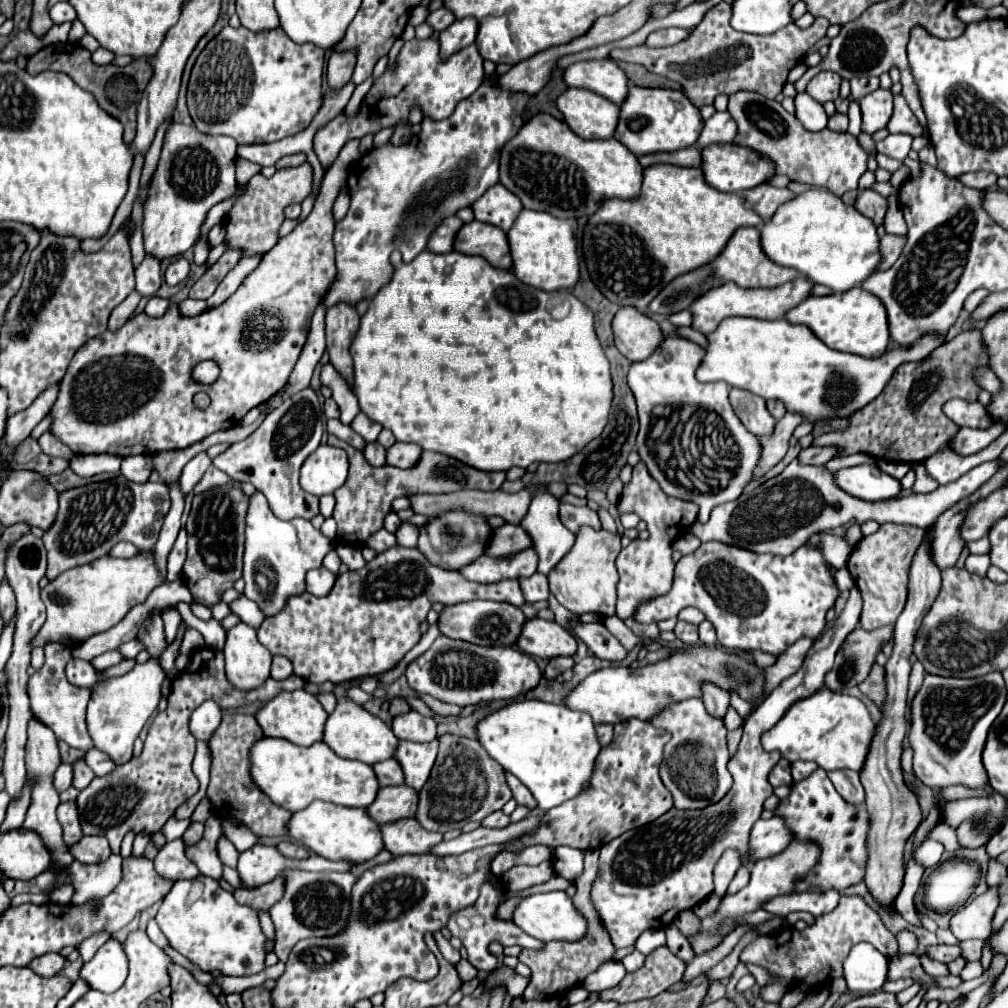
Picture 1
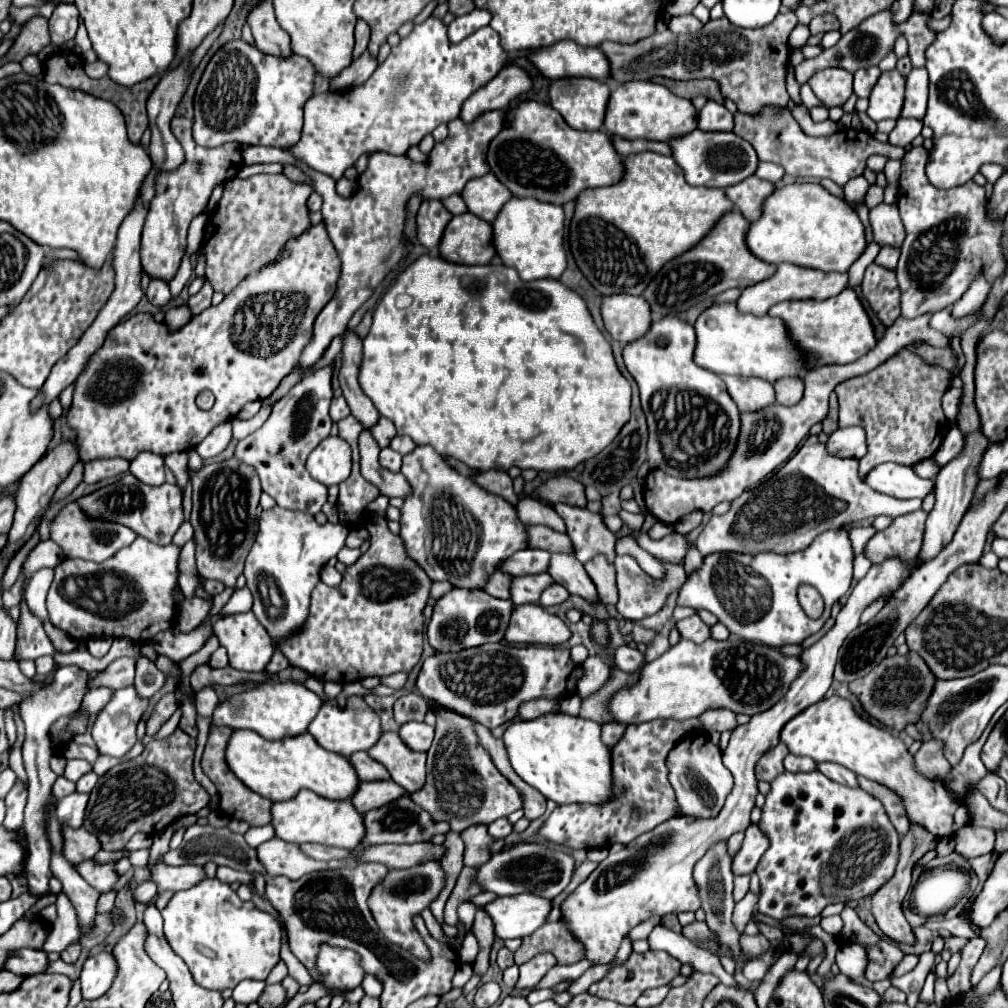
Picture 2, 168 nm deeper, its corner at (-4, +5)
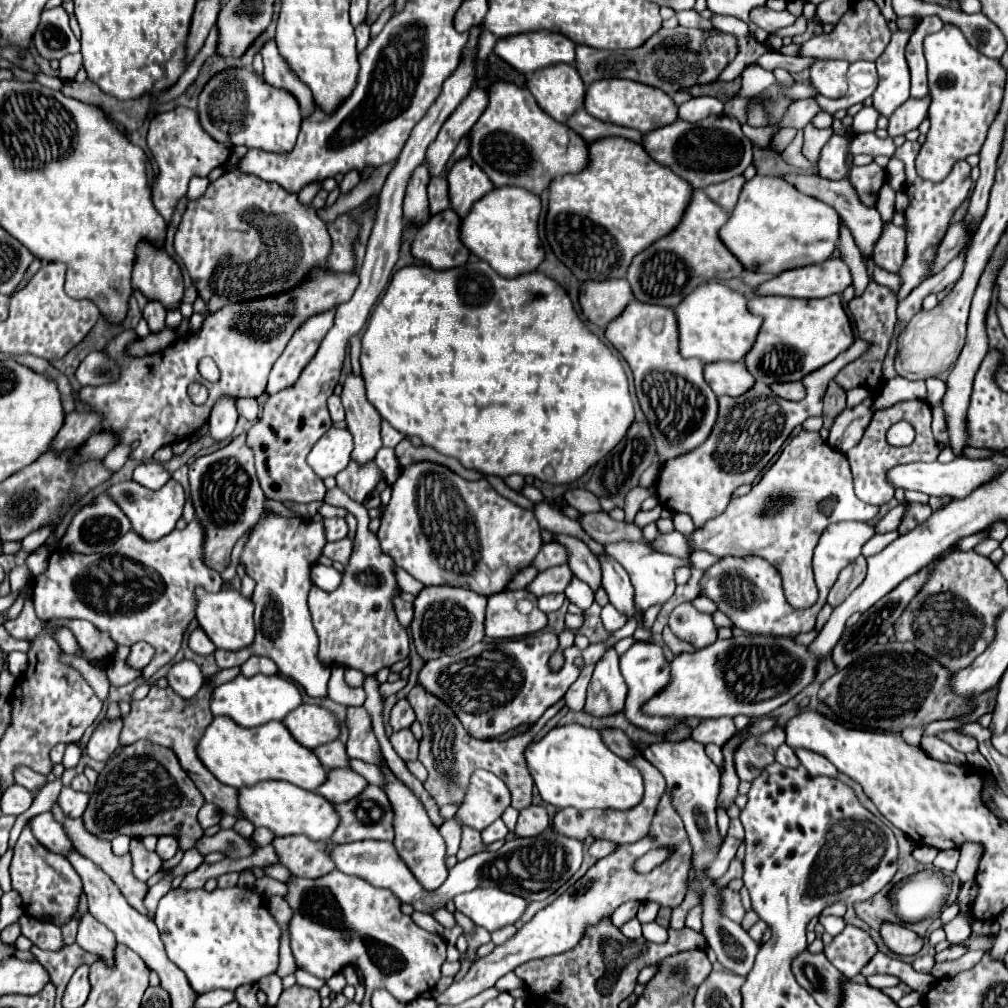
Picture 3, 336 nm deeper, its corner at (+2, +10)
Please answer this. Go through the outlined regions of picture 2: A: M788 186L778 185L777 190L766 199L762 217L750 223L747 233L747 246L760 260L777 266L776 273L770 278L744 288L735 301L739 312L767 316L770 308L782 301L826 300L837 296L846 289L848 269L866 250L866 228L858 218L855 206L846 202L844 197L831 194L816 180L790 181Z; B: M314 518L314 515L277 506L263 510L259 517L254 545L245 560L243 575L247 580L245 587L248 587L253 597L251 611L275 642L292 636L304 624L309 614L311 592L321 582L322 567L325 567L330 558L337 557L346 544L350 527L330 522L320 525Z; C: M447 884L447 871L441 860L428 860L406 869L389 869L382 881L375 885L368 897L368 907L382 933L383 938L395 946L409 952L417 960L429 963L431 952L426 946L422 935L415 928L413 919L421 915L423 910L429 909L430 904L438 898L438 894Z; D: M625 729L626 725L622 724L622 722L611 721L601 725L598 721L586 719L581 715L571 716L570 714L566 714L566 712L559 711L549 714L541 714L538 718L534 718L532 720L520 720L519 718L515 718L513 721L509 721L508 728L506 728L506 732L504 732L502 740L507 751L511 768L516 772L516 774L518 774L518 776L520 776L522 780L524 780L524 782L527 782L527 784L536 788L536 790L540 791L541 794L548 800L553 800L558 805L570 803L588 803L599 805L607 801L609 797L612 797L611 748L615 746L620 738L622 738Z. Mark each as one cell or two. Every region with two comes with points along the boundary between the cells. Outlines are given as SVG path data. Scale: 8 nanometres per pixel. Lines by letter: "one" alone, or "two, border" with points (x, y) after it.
A: two, border (777, 266), (780, 263), (788, 262), (827, 272), (838, 271), (843, 274), (847, 273)
B: one
C: one
D: two, border (601, 725), (600, 738), (610, 749)

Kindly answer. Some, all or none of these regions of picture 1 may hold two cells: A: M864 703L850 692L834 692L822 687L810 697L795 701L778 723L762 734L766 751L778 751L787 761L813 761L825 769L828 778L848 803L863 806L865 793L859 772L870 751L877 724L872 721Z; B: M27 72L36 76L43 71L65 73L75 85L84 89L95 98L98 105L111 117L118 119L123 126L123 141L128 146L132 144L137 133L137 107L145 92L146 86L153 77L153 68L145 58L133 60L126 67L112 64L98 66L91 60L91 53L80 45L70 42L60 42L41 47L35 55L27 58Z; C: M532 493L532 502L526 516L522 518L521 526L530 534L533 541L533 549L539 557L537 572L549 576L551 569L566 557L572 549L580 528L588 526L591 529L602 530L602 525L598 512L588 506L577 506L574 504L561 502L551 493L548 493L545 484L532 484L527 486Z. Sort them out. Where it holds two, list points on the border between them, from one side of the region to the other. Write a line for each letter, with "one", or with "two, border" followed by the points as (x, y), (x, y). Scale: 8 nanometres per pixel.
A: two, border (827, 772), (844, 768), (858, 772)
B: one
C: two, border (560, 501), (558, 503), (559, 520), (570, 531), (575, 533)

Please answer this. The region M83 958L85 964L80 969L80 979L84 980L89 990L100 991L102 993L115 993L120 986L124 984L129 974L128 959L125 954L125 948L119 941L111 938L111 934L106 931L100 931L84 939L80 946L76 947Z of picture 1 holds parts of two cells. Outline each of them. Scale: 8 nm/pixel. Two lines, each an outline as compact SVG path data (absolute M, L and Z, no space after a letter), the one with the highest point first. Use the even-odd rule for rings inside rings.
M106 931L94 933L87 939L84 939L84 941L80 943L80 946L76 947L76 950L80 952L79 954L83 958L84 962L87 962L96 954L97 949L104 945L106 940L109 940L110 938L111 934Z
M114 938L106 940L92 959L82 965L79 973L80 979L88 984L89 990L115 993L129 974L125 948Z

